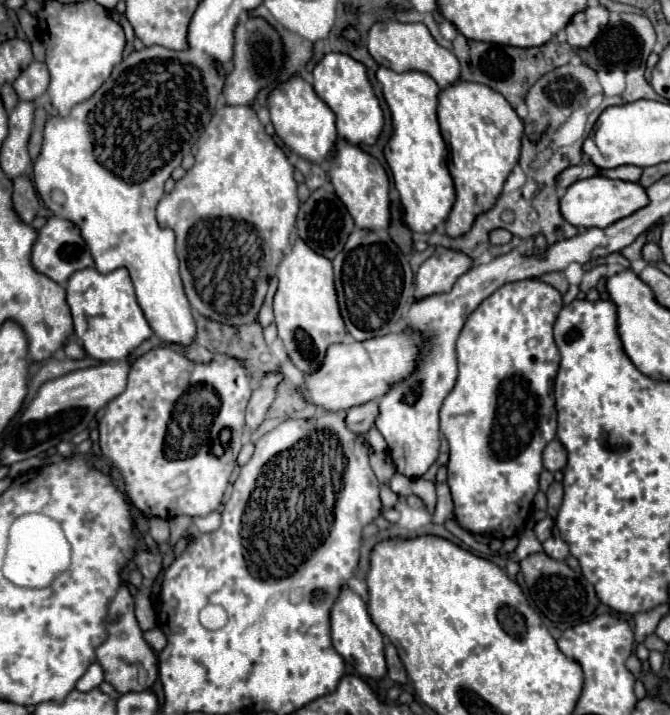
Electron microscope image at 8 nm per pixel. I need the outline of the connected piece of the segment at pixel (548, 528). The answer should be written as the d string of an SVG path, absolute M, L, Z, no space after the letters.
M544 518L544 520L540 520L536 526L534 526L534 534L536 534L536 538L540 540L540 542L544 542L550 534L552 534L552 526L554 526L554 522L552 522L552 518Z

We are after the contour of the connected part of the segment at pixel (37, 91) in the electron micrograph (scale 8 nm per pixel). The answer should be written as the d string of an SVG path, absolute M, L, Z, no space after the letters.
M32 62L16 80L14 80L14 88L20 96L20 100L38 100L46 88L48 88L48 68L44 62Z

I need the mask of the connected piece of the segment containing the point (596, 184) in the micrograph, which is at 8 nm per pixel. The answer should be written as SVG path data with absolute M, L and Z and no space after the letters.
M592 176L580 182L574 182L560 200L562 216L574 224L576 228L606 228L620 218L634 214L636 210L648 206L646 188L638 182L624 182L624 180L610 180L604 176Z

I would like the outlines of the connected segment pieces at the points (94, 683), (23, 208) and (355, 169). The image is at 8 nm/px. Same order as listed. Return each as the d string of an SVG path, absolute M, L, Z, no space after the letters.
M94 662L94 664L86 670L86 674L78 680L76 688L82 690L82 692L88 692L88 690L92 690L92 688L98 688L98 686L104 682L102 676L104 676L104 674L102 674L100 666L96 666L96 662Z
M16 176L14 178L14 210L18 212L18 216L26 224L30 224L38 212L38 206L40 206L40 200L32 180L28 176Z
M338 140L336 144L336 154L330 160L330 180L334 184L336 196L344 202L348 208L350 216L354 218L356 228L366 228L366 230L388 230L390 226L390 180L382 164L360 150L358 146L352 146L344 140Z

